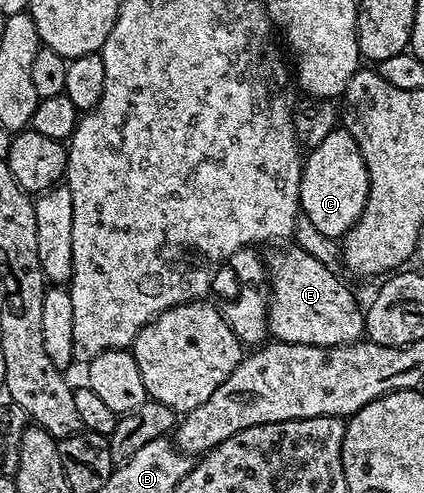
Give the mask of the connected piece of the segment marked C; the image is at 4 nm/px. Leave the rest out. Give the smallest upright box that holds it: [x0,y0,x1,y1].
[299,128,369,240]

